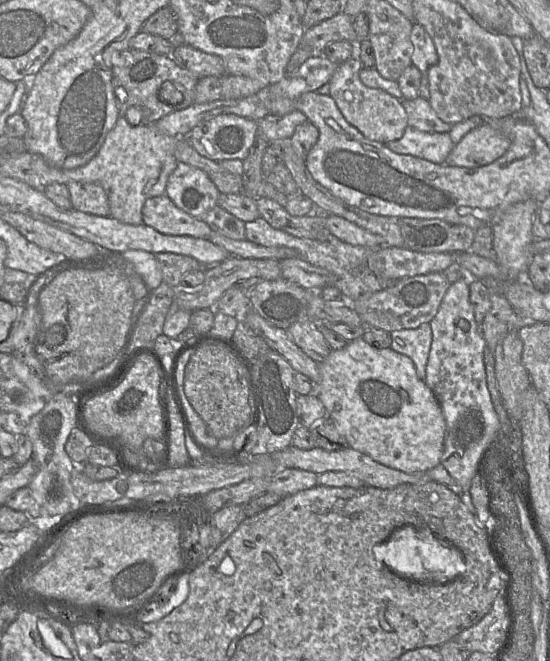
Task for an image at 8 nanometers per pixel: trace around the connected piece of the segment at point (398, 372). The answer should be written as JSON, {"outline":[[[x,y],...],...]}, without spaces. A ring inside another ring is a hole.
{"outline":[[[358,338],[348,342],[342,349],[332,350],[328,357],[323,362],[319,363],[319,372],[320,382],[315,386],[315,393],[326,409],[326,417],[330,418],[335,423],[339,433],[346,439],[350,448],[370,456],[380,464],[410,474],[426,473],[441,464],[441,457],[444,450],[446,421],[436,396],[426,385],[425,381],[418,377],[415,365],[409,357],[394,351],[391,347],[384,349],[374,348],[362,338]]]}

